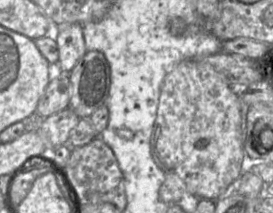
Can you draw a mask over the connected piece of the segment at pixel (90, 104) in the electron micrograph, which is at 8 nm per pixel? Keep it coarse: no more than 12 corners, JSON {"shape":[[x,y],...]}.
{"shape":[[88,51],[69,73],[80,119],[106,104],[110,67]]}

